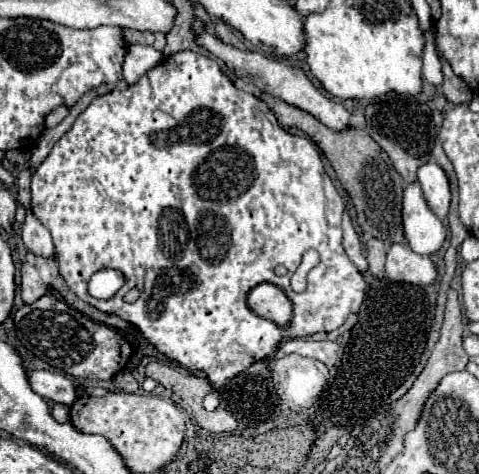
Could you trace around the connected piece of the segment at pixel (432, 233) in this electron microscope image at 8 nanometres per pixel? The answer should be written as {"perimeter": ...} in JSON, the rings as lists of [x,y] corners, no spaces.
{"perimeter":[[[409,183],[403,191],[403,231],[407,245],[419,255],[435,253],[445,241],[445,227],[427,207],[419,183]]]}

